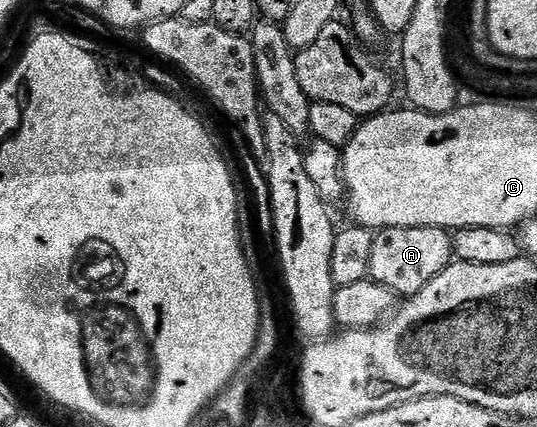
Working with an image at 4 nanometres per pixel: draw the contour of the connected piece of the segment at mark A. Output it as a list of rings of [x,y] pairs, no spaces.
[[[389,226],[375,233],[372,252],[368,256],[369,281],[379,282],[395,296],[409,296],[420,292],[454,258],[454,239],[451,231],[436,226]]]

